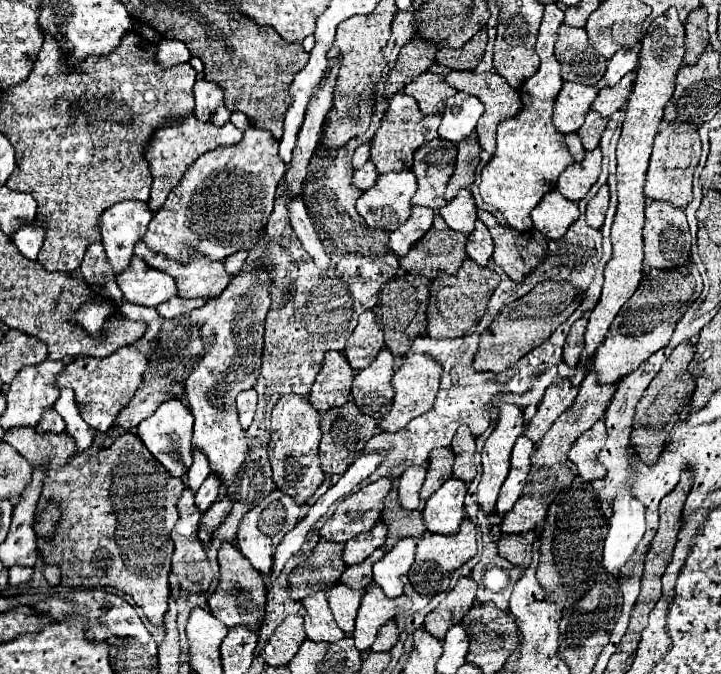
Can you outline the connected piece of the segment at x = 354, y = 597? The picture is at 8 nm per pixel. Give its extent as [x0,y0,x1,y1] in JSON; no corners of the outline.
[327,583,365,637]

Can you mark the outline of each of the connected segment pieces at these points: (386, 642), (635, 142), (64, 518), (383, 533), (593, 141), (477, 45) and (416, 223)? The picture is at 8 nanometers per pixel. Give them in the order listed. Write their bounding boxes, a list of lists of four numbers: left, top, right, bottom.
[[371,621,399,651],[579,9,685,363],[3,427,185,625],[343,523,387,565],[577,111,609,151],[437,29,487,71],[389,207,433,257]]

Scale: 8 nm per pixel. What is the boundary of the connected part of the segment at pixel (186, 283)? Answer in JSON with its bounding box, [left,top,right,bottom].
[135,241,231,297]

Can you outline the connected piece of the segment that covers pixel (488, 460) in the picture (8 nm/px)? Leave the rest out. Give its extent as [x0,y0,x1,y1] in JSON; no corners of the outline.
[477,403,523,515]

